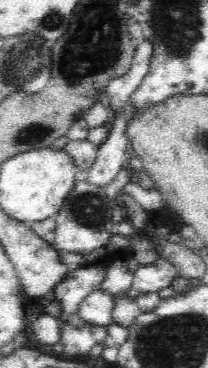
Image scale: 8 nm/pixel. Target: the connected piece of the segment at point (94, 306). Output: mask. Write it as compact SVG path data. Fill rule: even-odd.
M102 289L93 290L86 295L79 306L80 317L92 325L108 326L114 323L114 295Z

